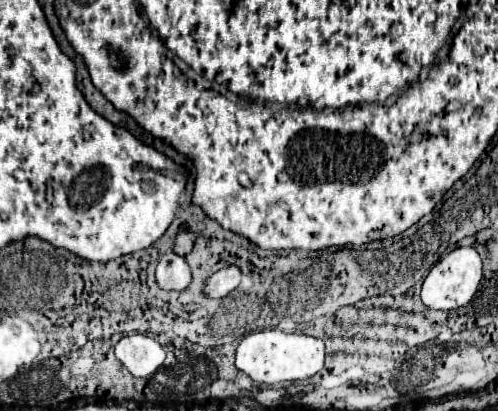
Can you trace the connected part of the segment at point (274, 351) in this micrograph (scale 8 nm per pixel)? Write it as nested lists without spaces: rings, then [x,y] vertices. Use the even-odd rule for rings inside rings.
[[[258,330],[242,338],[236,348],[236,368],[258,384],[278,384],[306,380],[324,368],[324,340],[304,334],[284,334],[282,330]]]

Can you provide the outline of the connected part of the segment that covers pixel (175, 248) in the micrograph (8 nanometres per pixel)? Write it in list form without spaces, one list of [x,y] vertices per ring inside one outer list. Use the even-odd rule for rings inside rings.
[[[182,228],[178,234],[176,234],[176,240],[172,244],[172,252],[180,254],[180,256],[186,256],[192,252],[192,246],[194,246],[194,236],[188,228]]]

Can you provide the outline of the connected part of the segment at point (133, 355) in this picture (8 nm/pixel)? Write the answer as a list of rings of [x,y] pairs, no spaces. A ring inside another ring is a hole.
[[[132,334],[116,344],[116,358],[128,368],[132,376],[150,376],[166,358],[164,348],[146,334]]]

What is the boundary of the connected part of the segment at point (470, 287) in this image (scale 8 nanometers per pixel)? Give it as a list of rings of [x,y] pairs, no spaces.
[[[456,248],[446,254],[424,278],[422,284],[422,302],[434,310],[454,310],[466,306],[476,294],[482,280],[482,260],[476,248]]]

